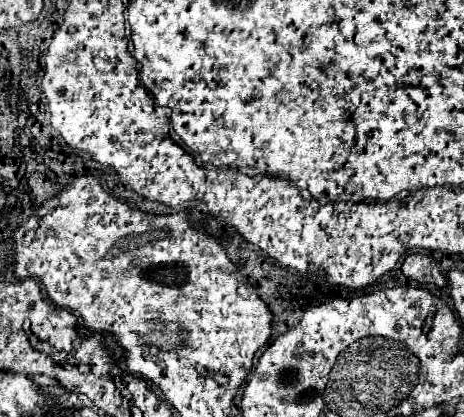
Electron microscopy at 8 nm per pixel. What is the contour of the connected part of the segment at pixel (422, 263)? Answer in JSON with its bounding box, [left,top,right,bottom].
[402,253,448,287]

